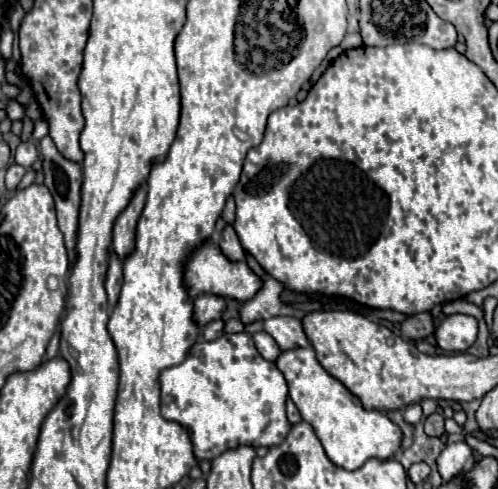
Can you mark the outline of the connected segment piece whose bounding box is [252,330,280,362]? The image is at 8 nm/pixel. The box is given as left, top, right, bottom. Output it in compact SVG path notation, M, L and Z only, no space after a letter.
M260 330L260 332L256 332L252 338L254 338L254 344L256 344L258 352L260 352L260 354L262 354L266 360L274 362L274 360L278 358L280 348L278 348L278 344L272 340L272 336L268 336L268 332Z

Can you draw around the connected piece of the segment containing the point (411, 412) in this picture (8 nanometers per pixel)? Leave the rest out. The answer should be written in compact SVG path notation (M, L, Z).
M420 404L406 406L406 408L402 410L402 414L404 414L404 420L406 420L408 424L412 424L412 426L422 420L422 408L420 408Z

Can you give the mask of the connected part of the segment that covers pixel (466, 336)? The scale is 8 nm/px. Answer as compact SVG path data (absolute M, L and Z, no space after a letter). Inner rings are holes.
M466 314L446 316L436 328L436 342L444 352L466 352L478 334L478 322Z

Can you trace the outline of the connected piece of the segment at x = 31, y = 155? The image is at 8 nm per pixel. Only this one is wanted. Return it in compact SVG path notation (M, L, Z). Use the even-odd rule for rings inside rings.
M20 142L18 148L16 148L16 154L14 154L16 162L24 168L30 168L34 164L34 160L38 158L38 150L34 146L34 142Z

